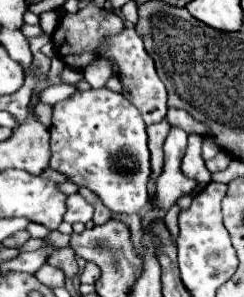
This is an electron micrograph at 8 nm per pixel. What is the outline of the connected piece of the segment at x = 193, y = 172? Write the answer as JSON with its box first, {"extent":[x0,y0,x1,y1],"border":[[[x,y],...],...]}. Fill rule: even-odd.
{"extent":[181,134,211,185],"border":[[[190,134],[185,155],[181,163],[183,173],[192,179],[195,179],[198,185],[211,182],[211,174],[207,170],[202,158],[202,142],[202,135]]]}

